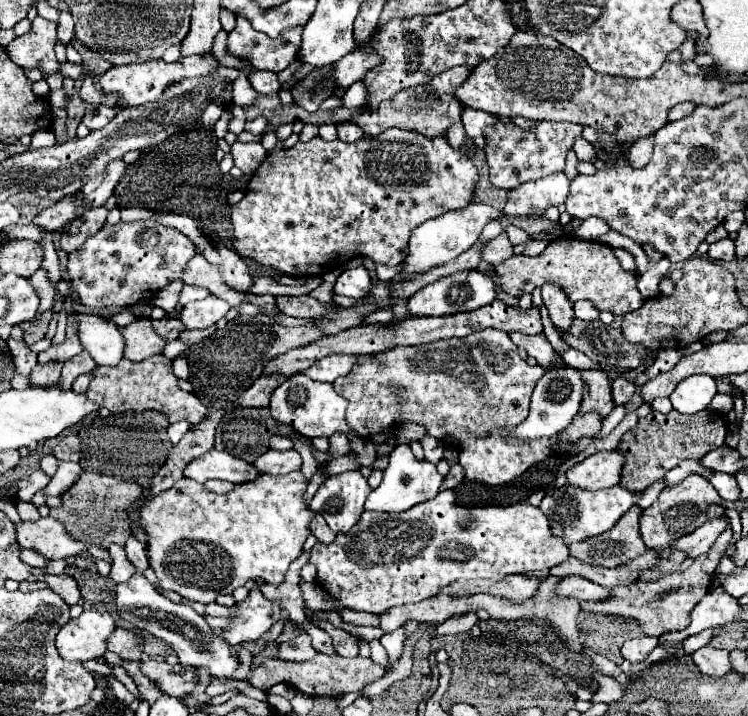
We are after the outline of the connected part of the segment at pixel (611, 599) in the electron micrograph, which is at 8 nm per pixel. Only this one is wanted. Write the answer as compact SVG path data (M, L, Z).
M728 523L728 527L724 529L724 533L718 535L710 551L692 559L692 565L686 571L668 573L654 581L636 579L626 587L622 585L610 587L606 599L584 601L580 609L586 613L602 613L602 615L616 615L622 619L632 619L638 623L644 635L658 637L662 631L684 631L688 627L688 609L694 609L696 603L706 595L706 591L710 591L712 581L716 577L716 567L720 559L726 555L726 547L730 545L730 541L732 541L732 525Z

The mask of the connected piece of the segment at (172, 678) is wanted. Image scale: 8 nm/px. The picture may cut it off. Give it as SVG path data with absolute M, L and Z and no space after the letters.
M148 659L140 663L140 669L152 683L156 683L162 691L174 697L188 695L198 679L194 667L182 667L180 663L168 665L166 661Z

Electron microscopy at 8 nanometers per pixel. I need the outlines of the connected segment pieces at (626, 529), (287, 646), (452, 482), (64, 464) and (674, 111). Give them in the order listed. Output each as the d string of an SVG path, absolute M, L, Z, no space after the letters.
M636 505L630 507L610 531L582 541L582 545L572 543L570 553L584 563L600 567L620 567L640 557L646 553L646 545L640 537L640 517L642 509Z
M300 633L296 635L292 641L282 643L280 651L278 651L278 659L286 659L286 661L306 661L306 659L314 659L316 651L312 647L312 637L308 633Z
M456 463L456 465L450 467L450 473L448 473L448 477L444 479L442 489L454 489L462 479L464 479L464 471L462 471L462 467Z
M60 461L58 471L50 479L50 483L32 497L32 503L38 505L38 507L46 505L46 497L62 495L62 491L66 491L80 477L80 473L82 473L82 467L78 467L74 463L68 463L68 461Z
M682 103L682 105L672 107L672 109L668 111L668 121L678 121L678 119L682 119L682 117L690 115L690 111L692 111L694 107L696 107L694 103Z

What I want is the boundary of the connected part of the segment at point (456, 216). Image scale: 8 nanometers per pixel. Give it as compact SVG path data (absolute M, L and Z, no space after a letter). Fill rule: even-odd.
M470 203L464 209L448 211L448 213L440 215L440 217L436 217L436 219L430 219L430 221L422 223L420 227L416 227L412 231L410 247L408 247L410 251L408 251L406 259L402 261L402 265L400 265L400 271L394 275L392 283L404 283L408 279L414 279L416 275L422 275L422 273L426 273L426 271L430 271L434 267L440 267L440 265L448 263L448 261L452 261L454 257L458 257L462 251L470 249L478 241L478 237L480 237L482 229L486 227L486 223L490 223L492 219L498 219L500 215L502 213L496 211L490 205Z

